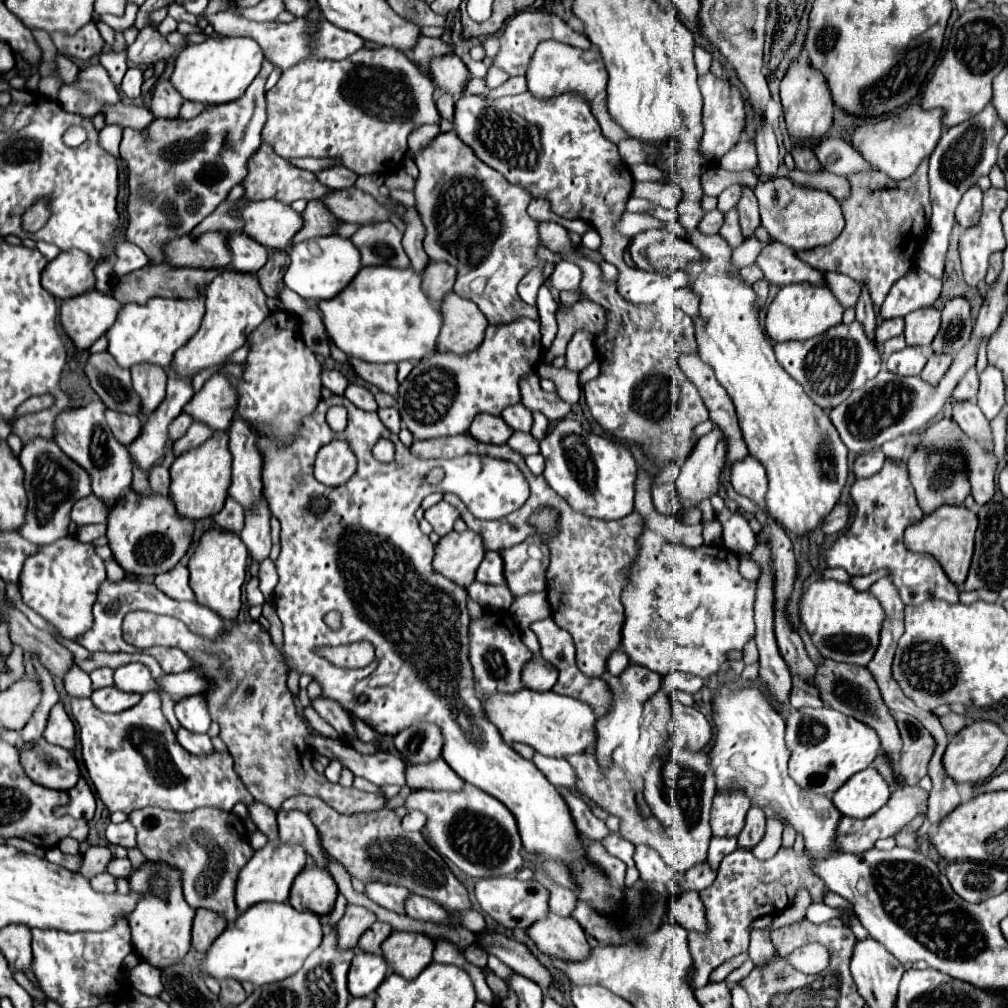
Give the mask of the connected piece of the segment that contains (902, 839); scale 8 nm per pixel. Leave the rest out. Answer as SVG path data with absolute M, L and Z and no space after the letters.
M917 816L915 820L911 820L905 828L901 828L897 834L895 834L895 842L897 846L905 846L905 848L911 848L911 850L917 850L917 828L923 824L923 816Z

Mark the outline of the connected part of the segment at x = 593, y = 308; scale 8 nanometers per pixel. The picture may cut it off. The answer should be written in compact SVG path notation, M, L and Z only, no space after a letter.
M579 300L573 306L563 306L557 302L555 318L557 318L557 336L551 347L545 352L544 363L552 365L555 357L565 354L565 346L575 332L587 330L591 334L599 334L605 326L605 310L589 300Z

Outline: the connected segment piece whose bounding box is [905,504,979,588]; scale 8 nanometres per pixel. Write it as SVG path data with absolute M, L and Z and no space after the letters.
M947 504L947 506L941 506L939 510L933 510L931 514L927 514L923 520L907 526L905 548L911 552L931 554L941 564L947 578L957 588L963 588L963 582L967 578L967 570L971 564L971 556L973 556L977 524L979 524L979 520L975 518L975 512L967 510L965 506L957 506L957 504L949 506Z

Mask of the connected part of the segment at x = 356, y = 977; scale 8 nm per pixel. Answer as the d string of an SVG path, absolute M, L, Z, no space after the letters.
M359 950L351 962L349 976L347 976L349 994L355 998L373 994L377 986L387 978L387 974L389 974L387 962L381 956Z

